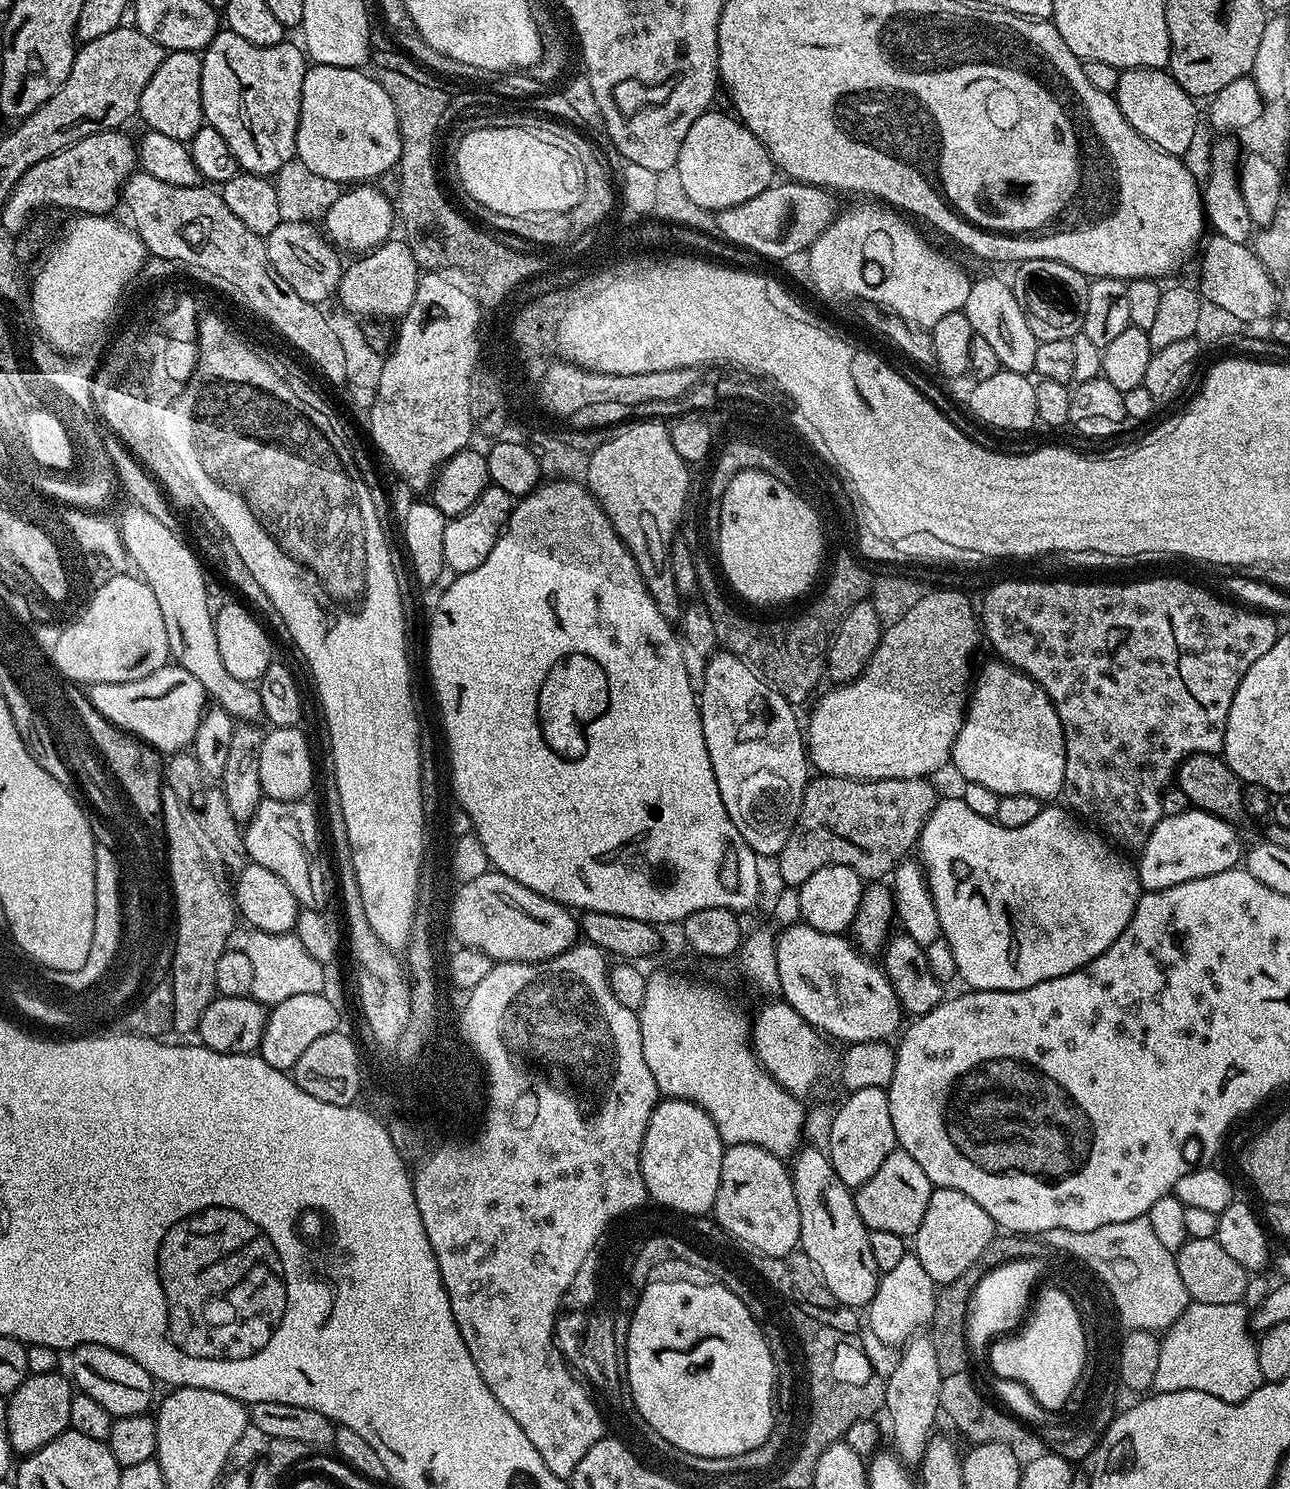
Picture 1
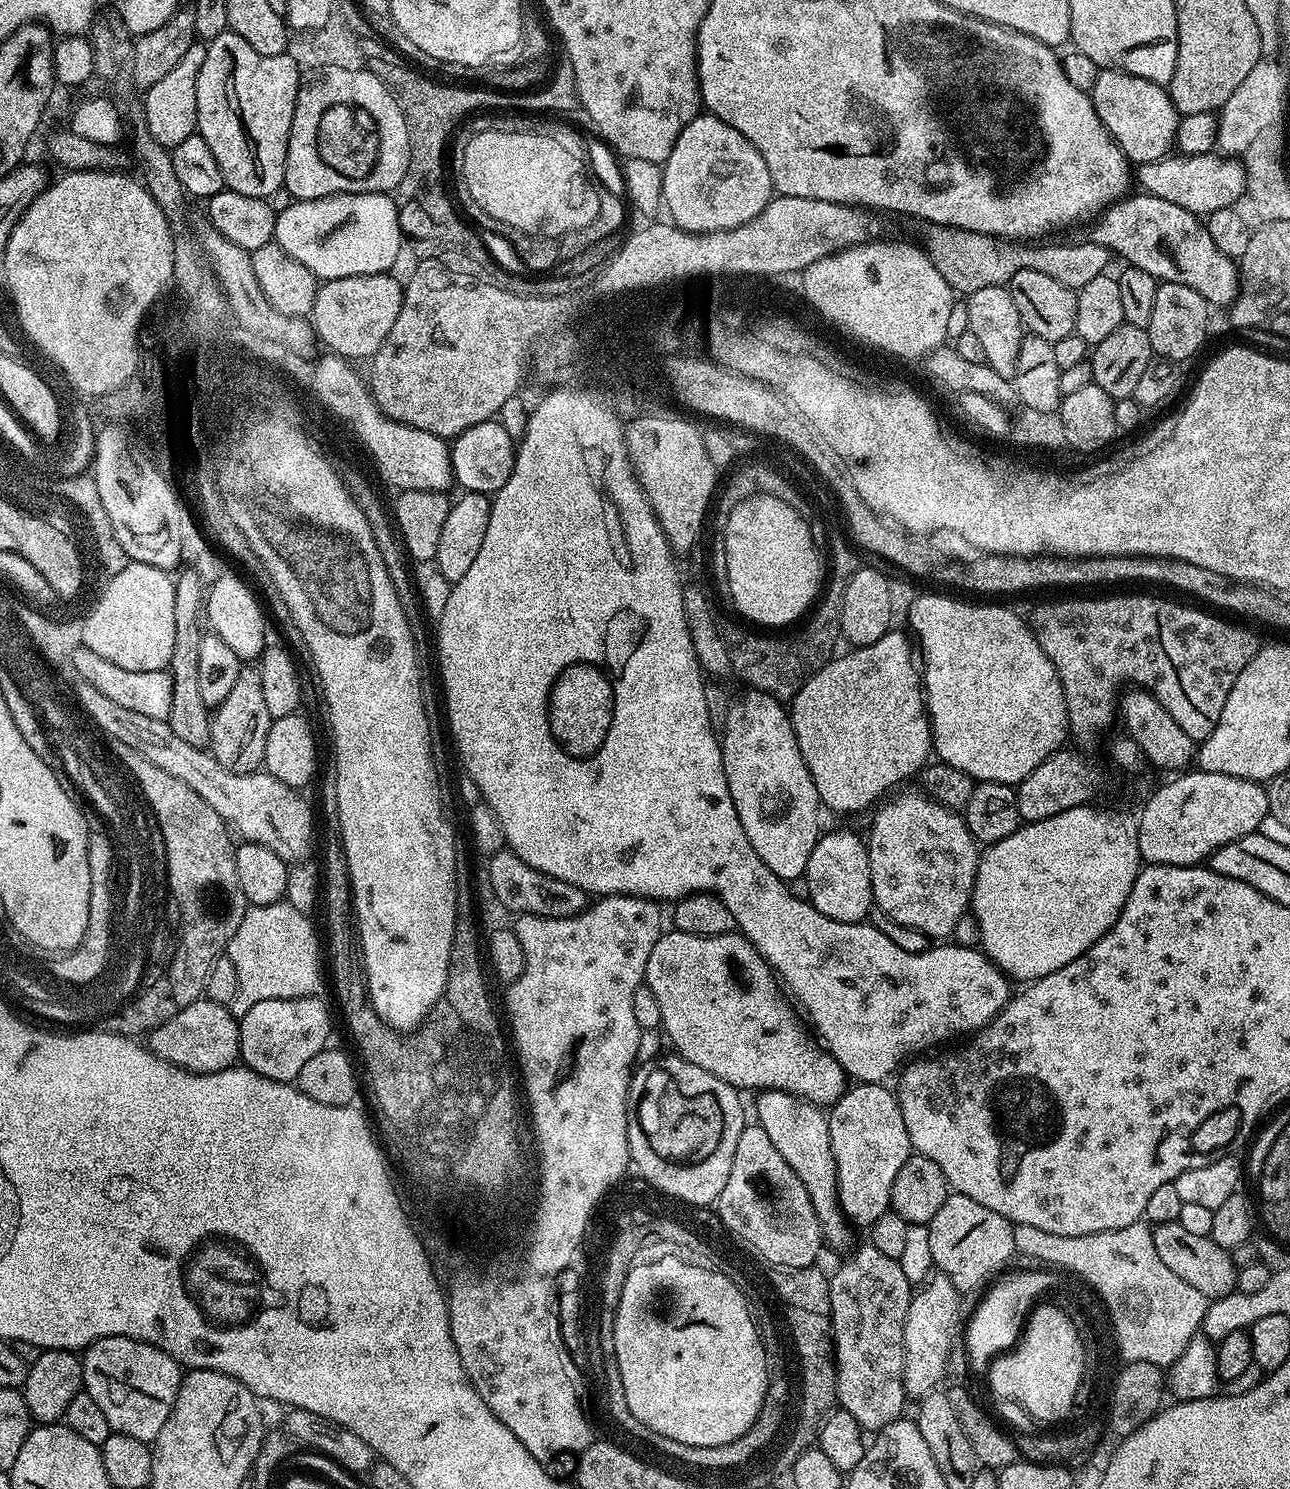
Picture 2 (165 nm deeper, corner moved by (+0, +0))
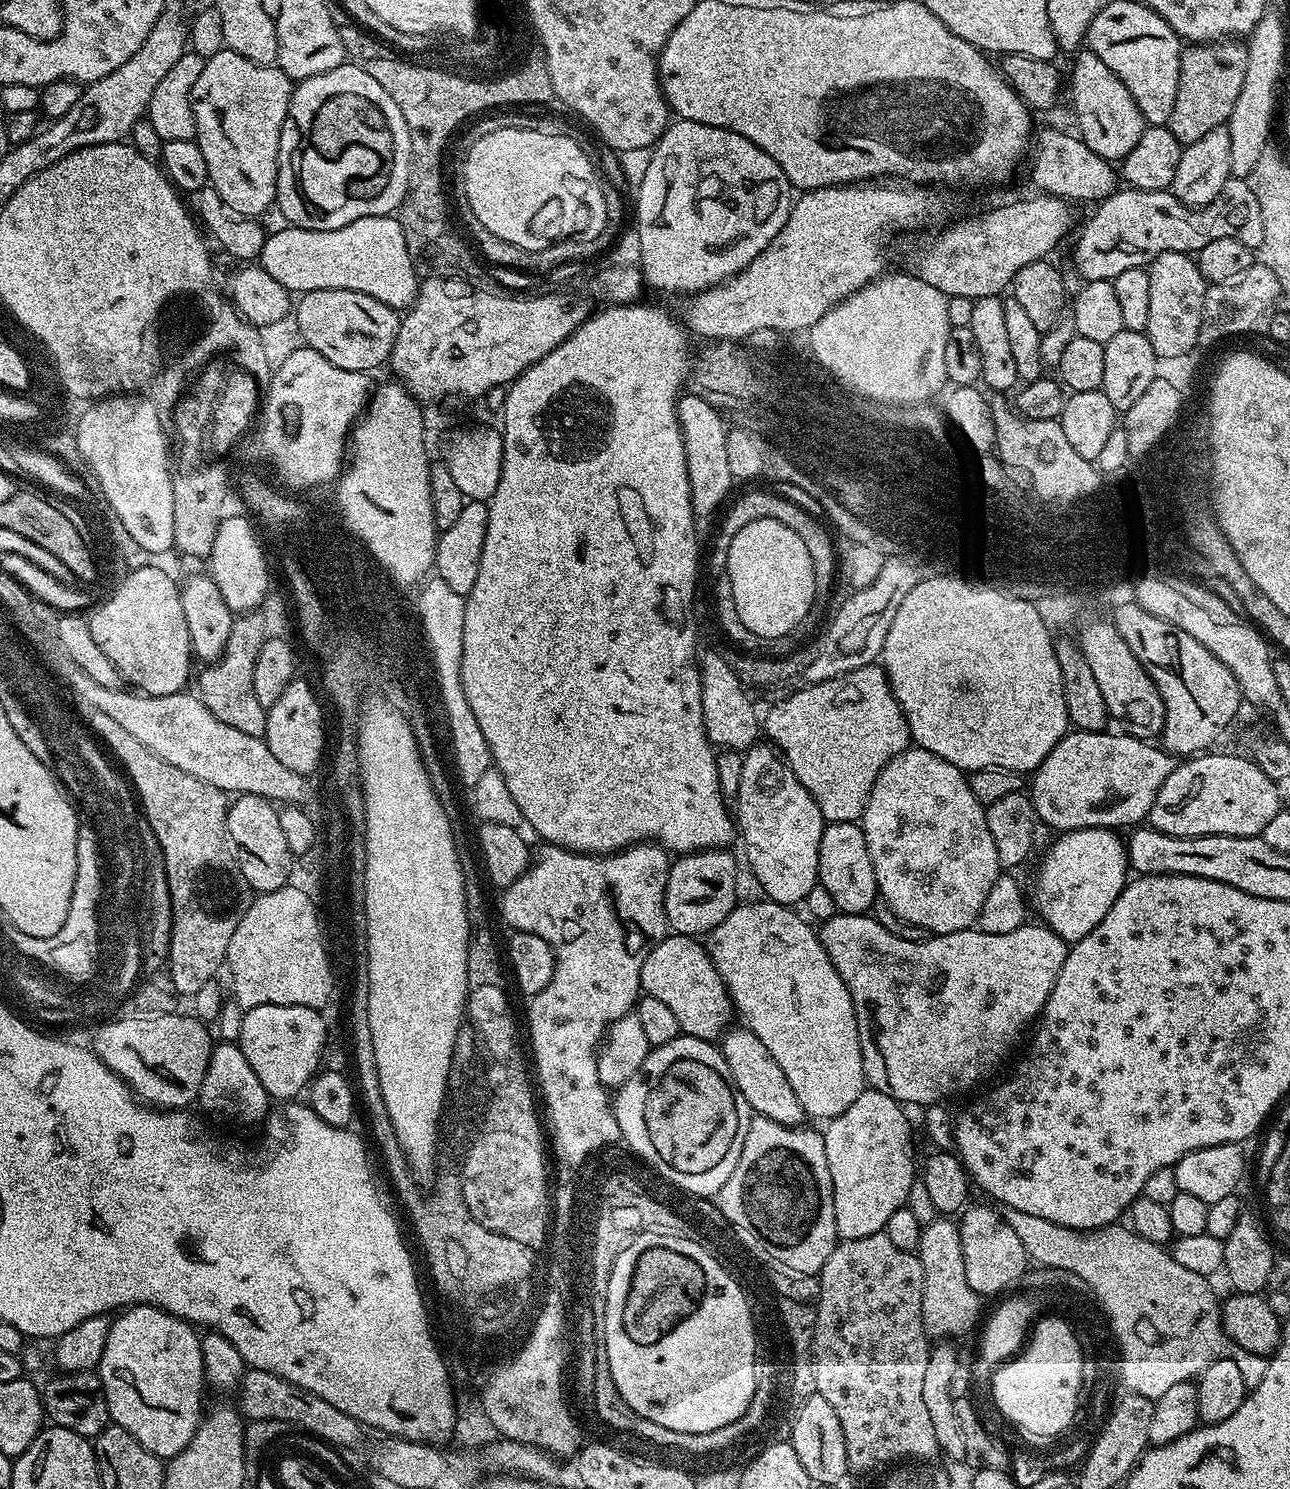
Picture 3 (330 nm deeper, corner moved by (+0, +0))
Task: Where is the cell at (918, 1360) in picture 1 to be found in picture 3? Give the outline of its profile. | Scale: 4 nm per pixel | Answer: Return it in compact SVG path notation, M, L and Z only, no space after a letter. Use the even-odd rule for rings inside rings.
M937 1218L920 1229L918 1255L922 1262L922 1322L933 1341L960 1336L980 1316L982 1298L966 1282L960 1225L952 1218Z

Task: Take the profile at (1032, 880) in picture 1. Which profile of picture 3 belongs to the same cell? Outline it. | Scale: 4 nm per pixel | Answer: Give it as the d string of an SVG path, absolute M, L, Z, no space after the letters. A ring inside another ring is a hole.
M1083 828L1061 832L1036 872L1036 912L1041 921L1063 940L1086 938L1114 906L1130 879L1128 849L1110 828Z

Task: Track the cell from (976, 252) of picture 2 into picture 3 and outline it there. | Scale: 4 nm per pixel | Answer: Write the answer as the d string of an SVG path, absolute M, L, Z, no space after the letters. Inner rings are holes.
M1230 178L1226 186L1210 202L1201 208L1188 208L1171 190L1155 192L1131 186L1121 187L1106 199L1095 205L1092 217L1080 228L1076 236L1076 245L1072 248L1072 264L1081 277L1081 281L1113 280L1125 270L1142 268L1152 263L1158 254L1163 252L1187 252L1195 254L1218 238L1238 238L1248 248L1258 249L1263 242L1262 206L1258 206L1258 198L1254 198L1251 183L1244 178Z

